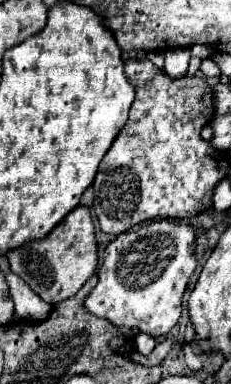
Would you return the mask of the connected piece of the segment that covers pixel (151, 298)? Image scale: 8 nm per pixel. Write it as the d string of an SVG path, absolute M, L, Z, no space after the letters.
M155 221L111 241L99 265L99 283L85 299L87 311L117 325L163 339L179 321L183 295L197 269L195 227L189 223Z

